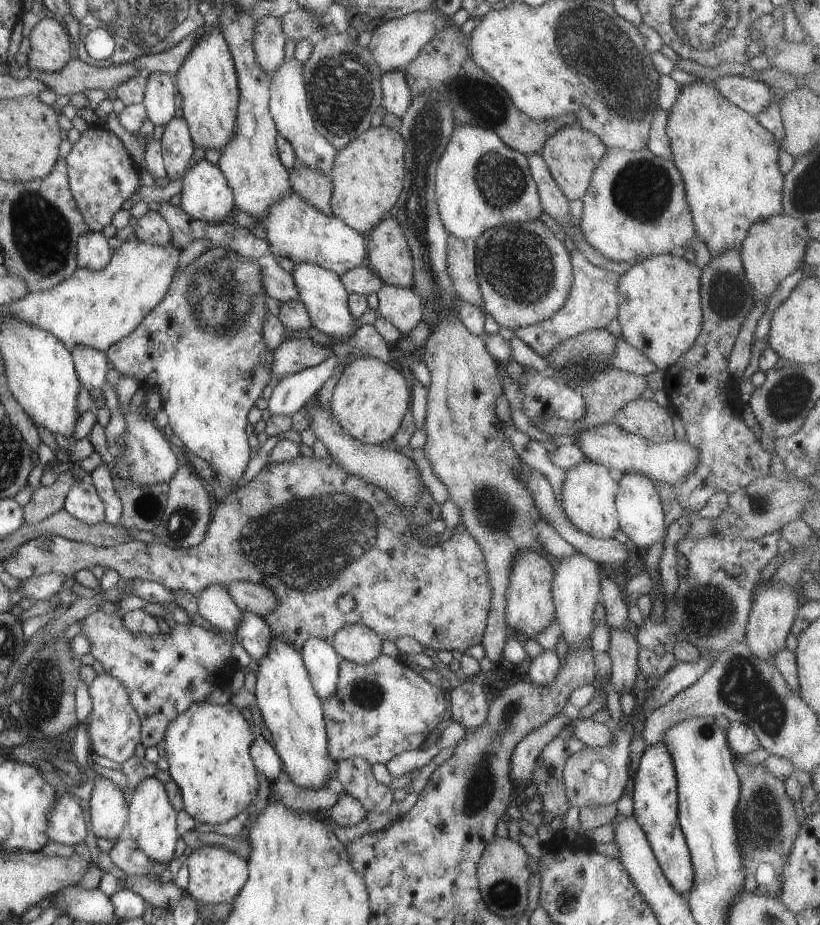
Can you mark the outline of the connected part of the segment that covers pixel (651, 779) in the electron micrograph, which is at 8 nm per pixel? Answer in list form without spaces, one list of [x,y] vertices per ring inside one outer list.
[[[664,740],[648,745],[643,753],[640,768],[633,775],[630,786],[635,809],[633,818],[642,828],[668,883],[686,896],[694,872],[687,841],[679,824],[679,793],[673,757]]]

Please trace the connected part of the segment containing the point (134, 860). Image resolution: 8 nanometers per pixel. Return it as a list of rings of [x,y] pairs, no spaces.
[[[129,835],[120,838],[109,854],[112,863],[130,876],[150,874],[160,876],[168,866],[168,863],[158,863],[146,857]]]

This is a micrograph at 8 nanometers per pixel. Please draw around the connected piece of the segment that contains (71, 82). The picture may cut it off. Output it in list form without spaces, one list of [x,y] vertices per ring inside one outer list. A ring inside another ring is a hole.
[[[80,58],[71,59],[62,70],[58,73],[42,73],[39,71],[31,71],[31,76],[34,79],[44,82],[57,96],[74,95],[78,92],[84,92],[88,89],[99,89],[103,91],[115,91],[115,89],[137,75],[143,74],[134,62],[121,63],[111,66],[98,67],[94,64],[84,63]]]

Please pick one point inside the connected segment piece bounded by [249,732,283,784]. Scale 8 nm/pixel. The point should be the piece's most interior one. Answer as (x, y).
(267, 763)

